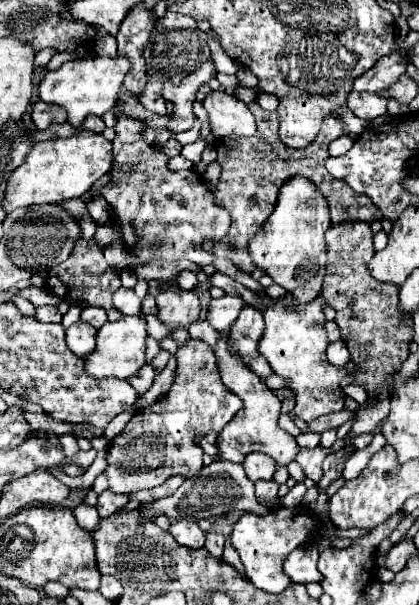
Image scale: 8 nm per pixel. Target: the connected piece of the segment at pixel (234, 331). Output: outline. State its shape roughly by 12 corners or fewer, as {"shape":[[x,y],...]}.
{"shape":[[243,305],[229,329],[227,347],[259,377],[273,371],[257,353],[263,313]]}

